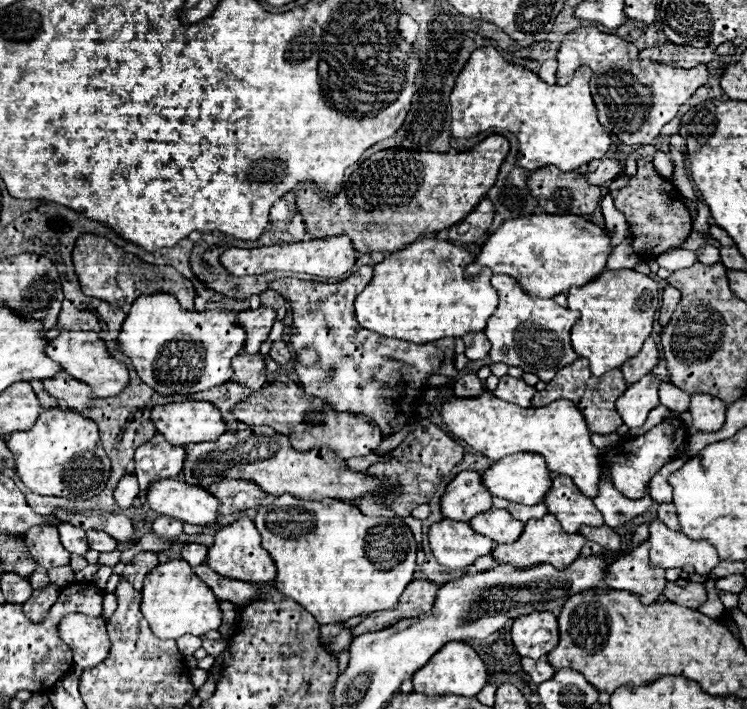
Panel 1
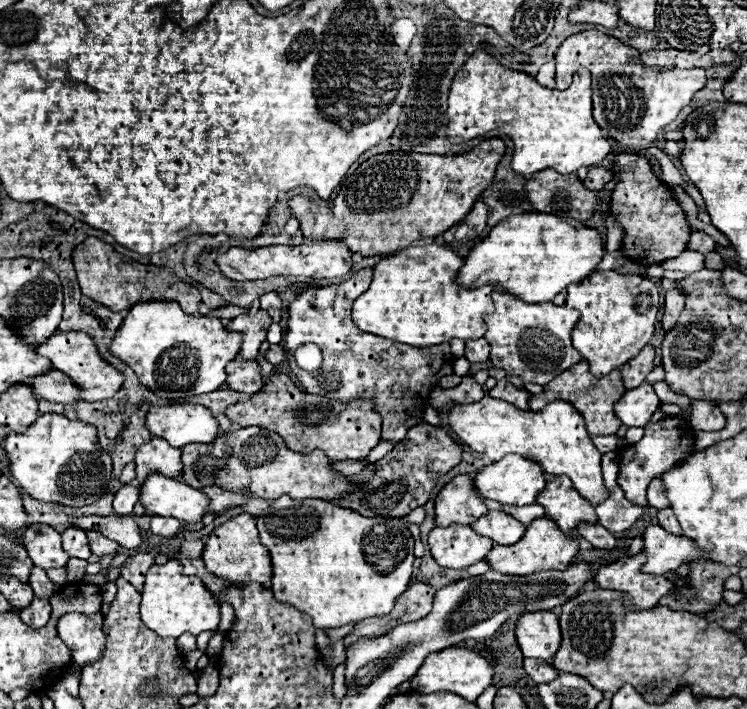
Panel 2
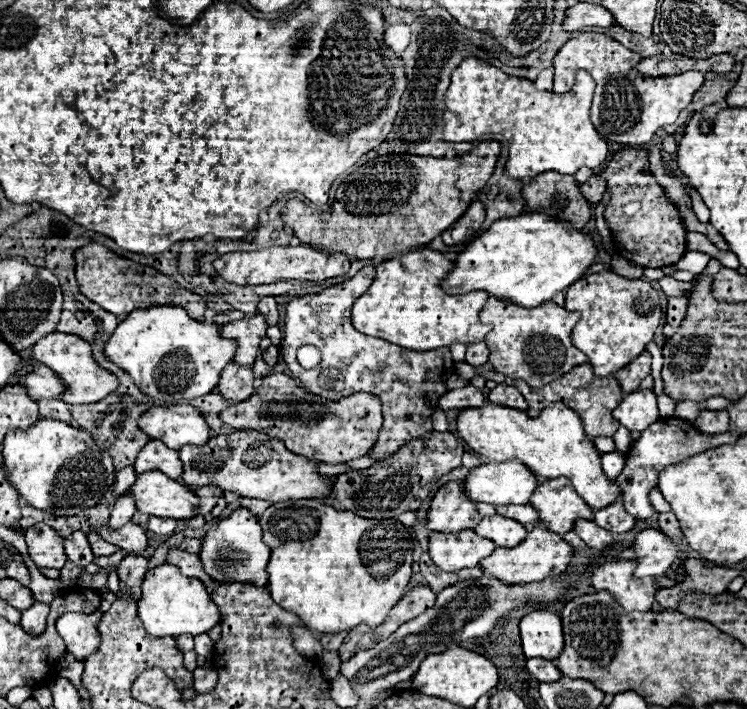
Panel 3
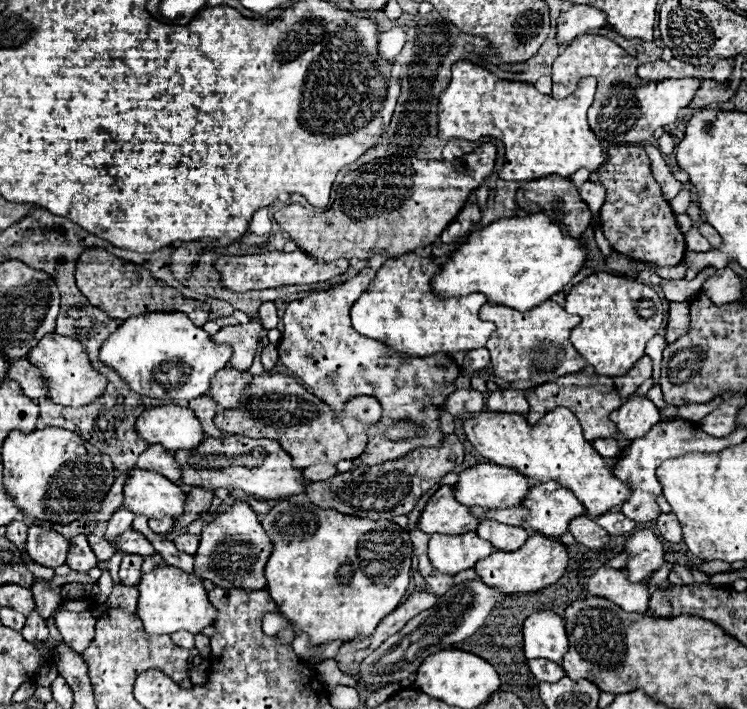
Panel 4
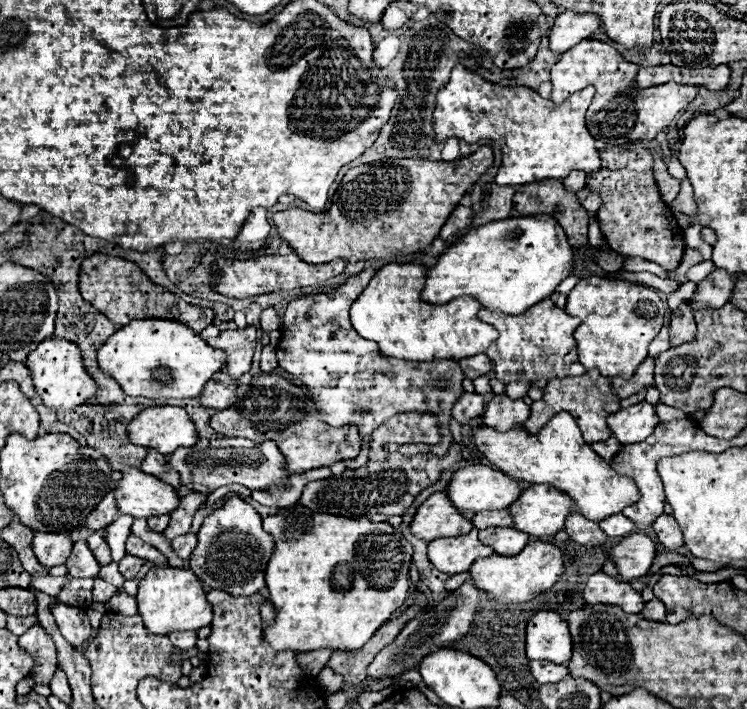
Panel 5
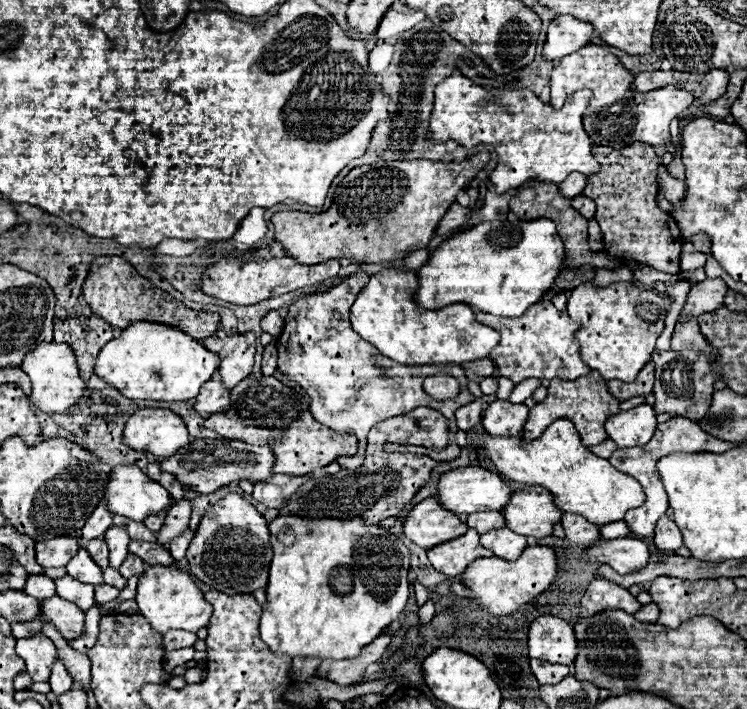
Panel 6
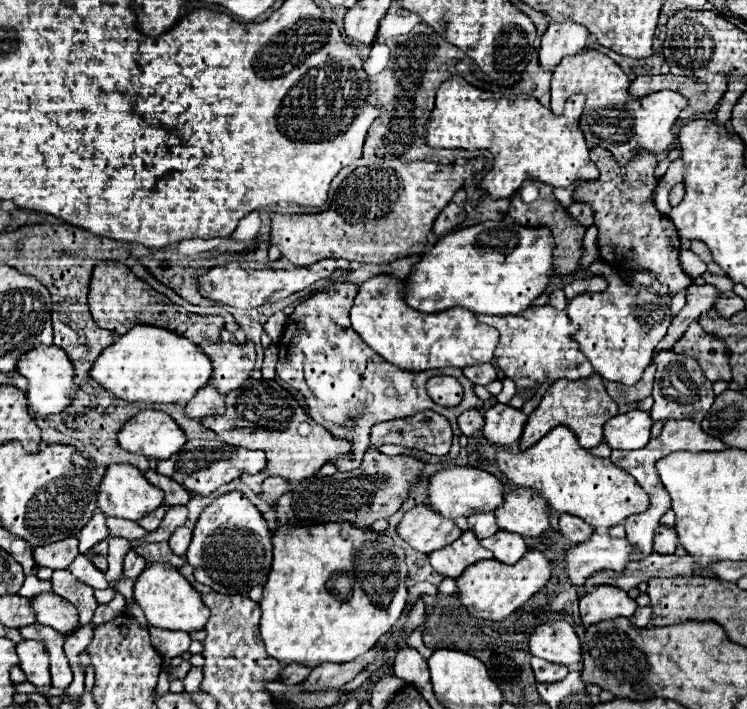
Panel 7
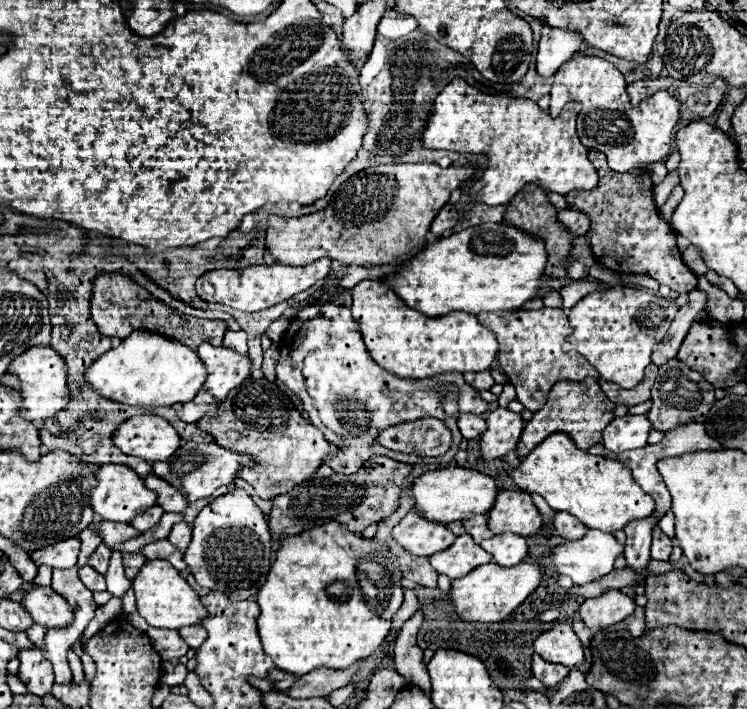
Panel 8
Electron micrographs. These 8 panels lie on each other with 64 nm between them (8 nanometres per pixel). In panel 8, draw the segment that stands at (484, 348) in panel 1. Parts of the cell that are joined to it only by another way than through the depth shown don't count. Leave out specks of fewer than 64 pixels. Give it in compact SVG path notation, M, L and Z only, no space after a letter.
M484 370L484 372L468 372L464 374L464 380L474 388L474 390L490 390L494 386L494 380L490 376L490 370Z

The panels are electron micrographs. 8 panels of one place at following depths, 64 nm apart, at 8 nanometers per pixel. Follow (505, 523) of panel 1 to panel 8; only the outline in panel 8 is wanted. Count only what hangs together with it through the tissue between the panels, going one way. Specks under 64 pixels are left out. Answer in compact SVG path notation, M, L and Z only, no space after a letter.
M506 532L506 534L498 534L498 536L492 536L488 538L486 542L480 544L488 554L492 554L494 562L504 566L504 568L510 568L510 566L516 566L522 562L522 558L528 556L528 546L526 546L526 538L518 536L518 534L512 534L512 532Z

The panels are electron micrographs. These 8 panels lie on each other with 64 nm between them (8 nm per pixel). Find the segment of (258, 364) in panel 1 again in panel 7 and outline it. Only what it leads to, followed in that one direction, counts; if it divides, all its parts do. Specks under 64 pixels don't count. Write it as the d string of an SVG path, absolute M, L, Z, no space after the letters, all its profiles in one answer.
M210 384L198 390L198 394L186 404L186 416L192 420L206 418L212 414L222 414L224 410L224 396L218 394Z

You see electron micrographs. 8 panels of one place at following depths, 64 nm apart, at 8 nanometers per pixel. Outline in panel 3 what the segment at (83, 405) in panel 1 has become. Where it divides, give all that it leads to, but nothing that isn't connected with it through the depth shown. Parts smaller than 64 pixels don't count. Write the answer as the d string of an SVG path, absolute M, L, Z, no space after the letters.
M38 362L32 372L20 376L16 382L22 384L28 390L28 396L32 396L34 400L40 400L40 398L56 400L64 390L64 384L60 382L60 378L56 378L56 374L50 374L50 370L46 370L46 366Z

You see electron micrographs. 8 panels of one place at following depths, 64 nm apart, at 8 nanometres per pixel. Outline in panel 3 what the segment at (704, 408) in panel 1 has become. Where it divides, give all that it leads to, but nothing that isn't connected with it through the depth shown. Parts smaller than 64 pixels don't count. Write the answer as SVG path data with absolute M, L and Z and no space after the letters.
M726 410L700 412L700 416L692 424L706 434L724 434L730 428L730 414Z

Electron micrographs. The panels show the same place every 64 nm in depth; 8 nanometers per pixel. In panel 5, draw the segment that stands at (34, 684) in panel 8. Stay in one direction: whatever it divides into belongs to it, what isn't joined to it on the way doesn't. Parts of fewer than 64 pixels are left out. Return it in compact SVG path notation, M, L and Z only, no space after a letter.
M36 624L18 638L18 646L32 656L34 666L30 670L30 676L36 680L36 684L48 684L54 676L54 670L58 668L56 646L52 638L42 630L40 624Z

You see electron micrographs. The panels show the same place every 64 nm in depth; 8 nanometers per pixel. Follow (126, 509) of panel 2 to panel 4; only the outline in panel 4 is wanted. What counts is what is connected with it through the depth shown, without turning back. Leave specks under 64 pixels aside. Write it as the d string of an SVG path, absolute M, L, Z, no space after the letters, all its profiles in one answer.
M120 508L118 512L114 512L114 516L106 522L108 524L108 528L106 528L106 540L114 546L114 552L122 552L120 548L118 548L118 544L116 544L116 540L132 526L132 520L134 520L134 514L130 514L126 508Z

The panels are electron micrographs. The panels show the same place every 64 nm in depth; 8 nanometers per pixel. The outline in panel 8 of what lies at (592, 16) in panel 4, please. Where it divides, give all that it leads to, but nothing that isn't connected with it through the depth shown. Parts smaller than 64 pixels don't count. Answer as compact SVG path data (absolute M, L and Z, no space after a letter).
M548 28L538 44L538 56L536 56L536 72L542 78L550 78L556 74L556 70L572 58L576 50L582 48L582 38L574 32L554 30Z

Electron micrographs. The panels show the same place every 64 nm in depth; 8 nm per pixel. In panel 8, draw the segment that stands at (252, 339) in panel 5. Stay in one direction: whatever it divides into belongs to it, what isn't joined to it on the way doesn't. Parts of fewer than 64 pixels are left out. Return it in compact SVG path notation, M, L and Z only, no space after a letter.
M202 342L196 352L208 372L204 390L210 392L216 402L224 402L228 392L234 386L240 386L240 382L250 376L250 358L240 356L236 350L224 346L214 348L212 344Z

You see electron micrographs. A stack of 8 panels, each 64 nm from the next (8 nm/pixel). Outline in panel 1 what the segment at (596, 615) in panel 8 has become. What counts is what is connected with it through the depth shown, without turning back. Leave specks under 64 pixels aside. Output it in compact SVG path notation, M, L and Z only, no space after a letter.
M644 542L634 548L628 556L616 560L606 568L604 584L614 590L628 590L638 594L642 604L654 604L666 588L666 578L662 568L648 566L648 550L650 544Z

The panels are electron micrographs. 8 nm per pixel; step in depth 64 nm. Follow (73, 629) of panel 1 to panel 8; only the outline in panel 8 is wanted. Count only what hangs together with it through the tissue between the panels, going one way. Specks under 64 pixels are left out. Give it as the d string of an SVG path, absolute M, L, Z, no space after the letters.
M32 586L24 592L20 604L26 612L34 618L36 624L50 626L50 628L64 628L74 618L70 604L60 596L54 594L50 586Z

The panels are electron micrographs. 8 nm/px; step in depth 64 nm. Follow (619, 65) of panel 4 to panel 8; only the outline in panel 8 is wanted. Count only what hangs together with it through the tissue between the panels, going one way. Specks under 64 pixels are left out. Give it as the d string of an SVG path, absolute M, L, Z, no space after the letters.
M578 56L560 66L550 92L550 108L562 108L568 102L582 104L576 118L576 134L588 150L606 154L610 170L628 172L632 168L646 168L670 154L670 134L678 124L680 102L668 92L658 92L644 100L642 108L632 106L624 76L608 60Z

